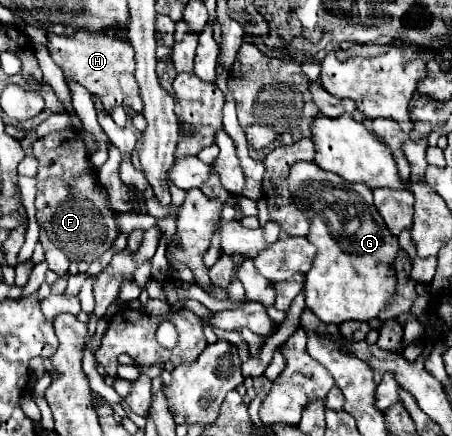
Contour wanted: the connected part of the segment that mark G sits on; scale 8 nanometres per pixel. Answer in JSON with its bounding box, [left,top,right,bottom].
[289,163,399,325]

